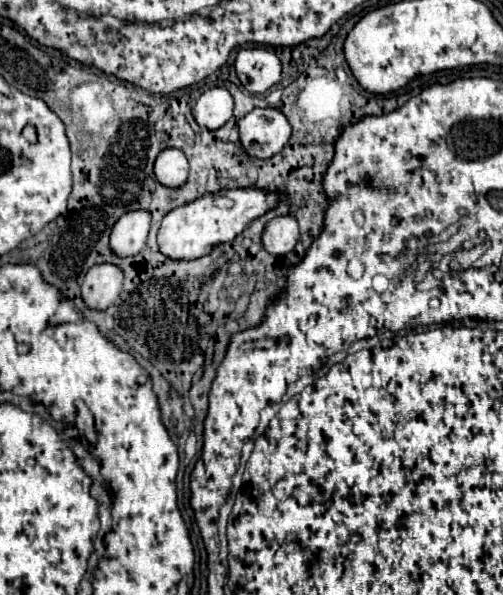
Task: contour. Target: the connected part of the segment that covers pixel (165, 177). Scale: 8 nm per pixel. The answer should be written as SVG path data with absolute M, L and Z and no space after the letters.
M166 148L154 164L156 180L166 188L180 188L188 178L188 160L182 150Z

